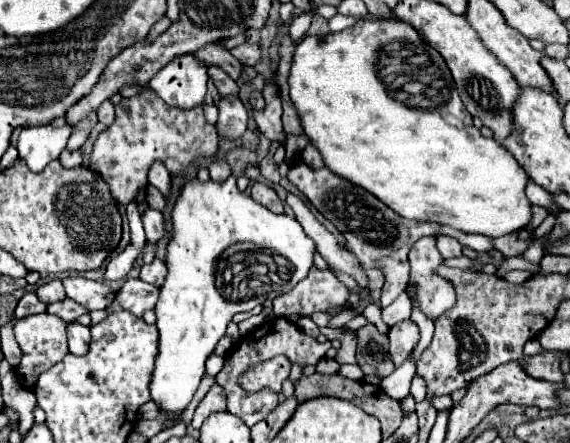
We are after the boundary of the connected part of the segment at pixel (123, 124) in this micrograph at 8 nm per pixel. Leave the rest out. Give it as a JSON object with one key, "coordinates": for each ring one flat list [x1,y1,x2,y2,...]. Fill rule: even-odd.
{"coordinates":[[151,88,133,98,123,98,115,106,115,122,105,128,91,152,91,168,109,184,111,196,119,206,135,202,139,190,147,186,147,172,155,160,163,162,173,176,183,176,185,170,199,158,215,158,219,138,215,126,203,118,203,108,181,110,167,106]]}

